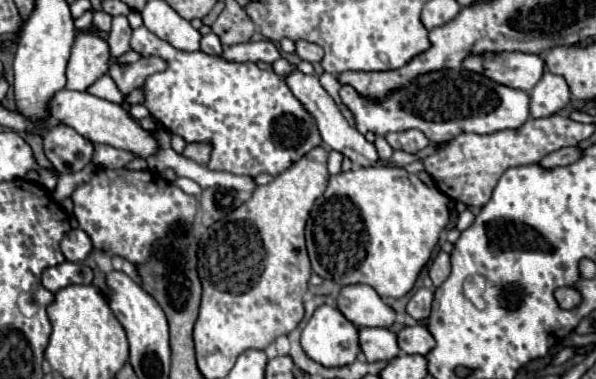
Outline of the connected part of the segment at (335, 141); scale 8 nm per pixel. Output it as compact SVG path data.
M277 59L275 63L272 64L272 69L275 69L277 75L283 75L289 89L293 91L293 95L301 101L301 105L311 113L311 117L315 119L317 123L317 129L323 137L323 143L329 147L329 149L335 149L339 151L341 155L345 155L347 159L351 159L353 165L359 165L359 167L375 167L379 165L379 157L377 157L377 149L373 143L369 143L357 129L349 127L349 123L345 121L345 117L341 115L341 111L337 109L335 101L331 99L331 95L321 87L319 83L319 77L317 75L305 75L305 73L299 73L295 71L295 67L291 63L287 63L287 59Z

